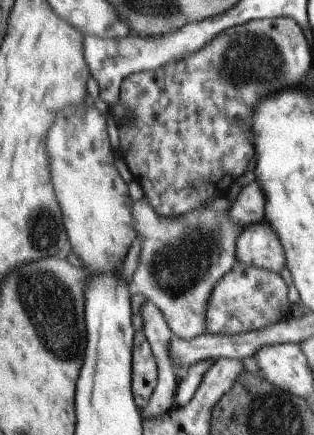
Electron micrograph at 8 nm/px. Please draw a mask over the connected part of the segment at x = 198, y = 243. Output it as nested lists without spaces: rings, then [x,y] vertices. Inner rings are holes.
[[[143,197],[131,201],[130,215],[134,235],[140,241],[139,261],[128,282],[130,298],[142,295],[156,305],[176,338],[189,341],[206,334],[206,307],[212,287],[235,265],[235,241],[243,228],[236,227],[226,213],[207,208],[162,218]]]

